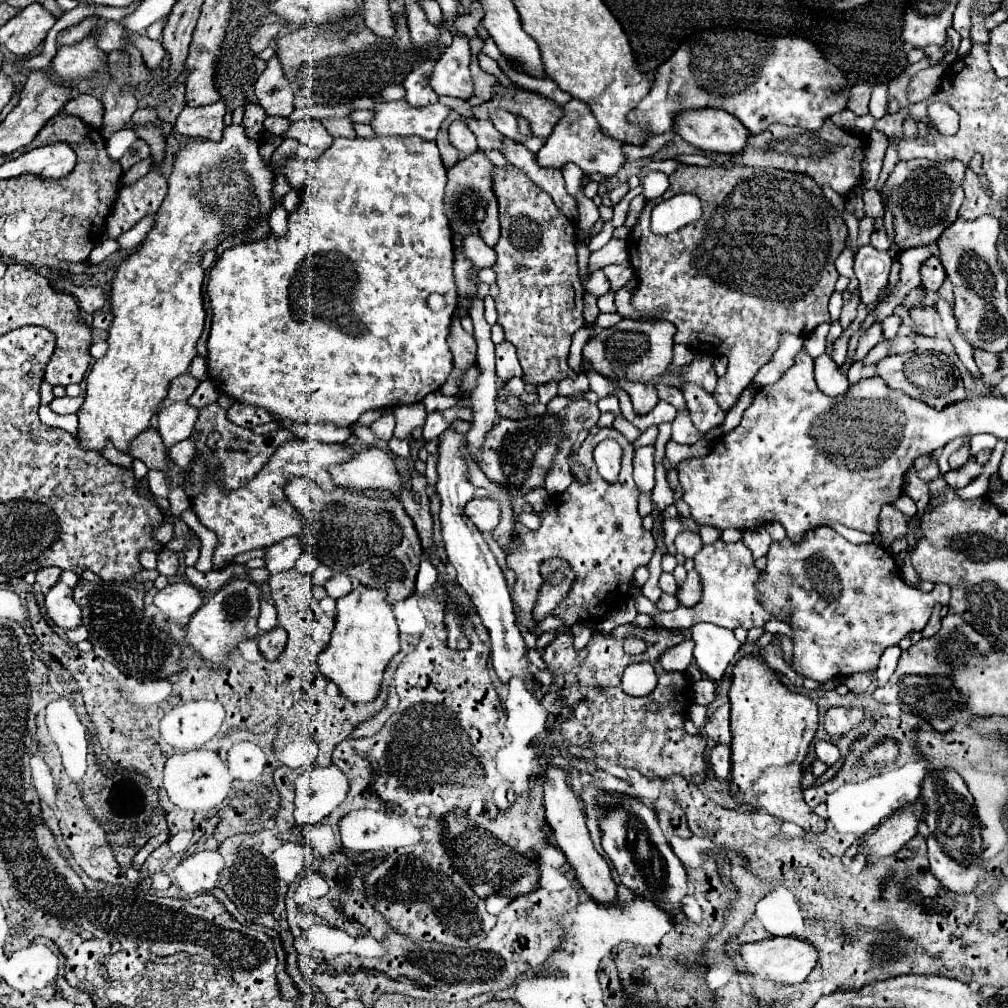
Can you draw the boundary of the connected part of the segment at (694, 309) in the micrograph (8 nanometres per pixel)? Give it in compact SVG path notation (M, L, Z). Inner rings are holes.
M678 165L670 175L670 189L662 199L670 199L678 193L700 197L702 219L688 223L674 233L654 235L650 231L650 213L656 201L646 203L640 223L632 229L628 243L630 263L640 264L640 284L631 303L645 313L642 321L667 320L674 324L676 343L682 343L696 353L706 351L728 357L728 375L720 377L714 389L714 399L728 411L752 383L758 369L772 359L782 331L804 337L830 319L828 299L834 293L834 283L838 279L834 259L844 249L848 227L832 203L822 197L820 185L802 173L754 167L724 169L722 165ZM654 311L658 315L649 316Z

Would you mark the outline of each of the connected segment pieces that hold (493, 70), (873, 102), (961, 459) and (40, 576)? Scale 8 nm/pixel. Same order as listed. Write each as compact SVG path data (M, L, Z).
M482 52L478 55L478 63L481 69L487 73L494 75L498 83L502 83L502 85L514 85L506 75L501 71L496 61L492 58L484 55Z
M878 85L878 87L874 87L874 93L872 93L872 99L870 99L870 105L868 105L868 109L870 109L870 117L874 117L874 119L880 119L880 117L884 117L884 105L886 105L886 97L888 97L888 91L886 91L886 85Z
M964 437L962 447L950 455L950 469L960 469L970 457L970 437Z
M50 567L50 569L40 569L40 571L36 573L36 583L40 583L42 587L48 587L48 589L50 589L52 585L58 583L60 573L62 573L62 569L54 569L54 567Z

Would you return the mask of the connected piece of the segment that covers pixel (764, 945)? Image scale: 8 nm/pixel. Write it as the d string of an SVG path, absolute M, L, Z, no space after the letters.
M774 937L774 939L764 939L758 943L744 943L740 947L740 955L746 965L746 973L764 975L764 977L768 977L776 983L782 983L782 985L802 983L814 969L816 957L818 957L818 953L812 945L808 945L806 941L796 939L796 937L782 937L782 939Z

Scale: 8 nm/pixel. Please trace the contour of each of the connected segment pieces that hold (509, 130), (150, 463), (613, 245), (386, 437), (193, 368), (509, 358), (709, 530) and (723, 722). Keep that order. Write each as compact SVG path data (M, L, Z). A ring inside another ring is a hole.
M496 109L496 111L492 111L490 115L492 115L492 117L490 117L492 125L494 125L502 135L512 137L512 139L516 139L516 141L520 141L520 143L524 143L524 145L530 141L530 137L524 139L524 137L518 133L516 117L514 117L512 113L508 113L508 111L504 111L504 109Z
M152 427L134 439L134 445L130 445L130 455L134 459L140 459L148 469L156 469L156 471L168 469L166 447L162 443L160 433Z
M610 239L600 251L592 253L588 259L588 273L604 269L610 263L628 261L628 245L624 239Z
M388 409L378 421L374 421L370 425L370 431L382 441L390 441L392 435L394 435L394 415L392 415L392 411Z
M196 357L194 361L192 361L192 365L190 365L190 375L194 375L196 379L200 379L200 381L204 381L204 379L208 379L208 365L206 365L206 359L204 357Z
M508 341L496 345L496 367L500 367L500 379L512 379L514 375L520 375L520 363L514 345Z
M698 525L698 527L700 527L700 537L704 543L712 543L712 541L720 539L720 535L722 535L722 531L714 525Z
M724 703L720 705L714 715L708 719L708 723L704 725L706 735L714 741L714 743L722 743L722 745L730 745L730 705Z

